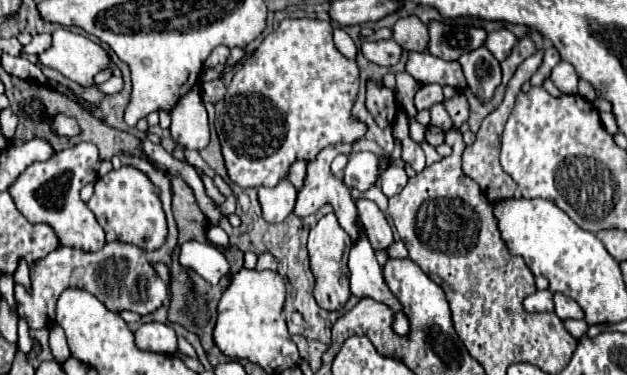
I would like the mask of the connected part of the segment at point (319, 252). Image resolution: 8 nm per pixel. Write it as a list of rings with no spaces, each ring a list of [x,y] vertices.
[[[326,214],[324,218],[320,218],[318,224],[310,230],[310,236],[308,236],[310,268],[312,268],[312,274],[314,274],[314,280],[316,280],[314,298],[326,310],[338,310],[350,298],[350,286],[348,286],[348,274],[350,272],[348,272],[348,266],[344,262],[348,240],[350,238],[340,228],[340,224],[338,224],[338,220],[336,220],[334,214]]]

